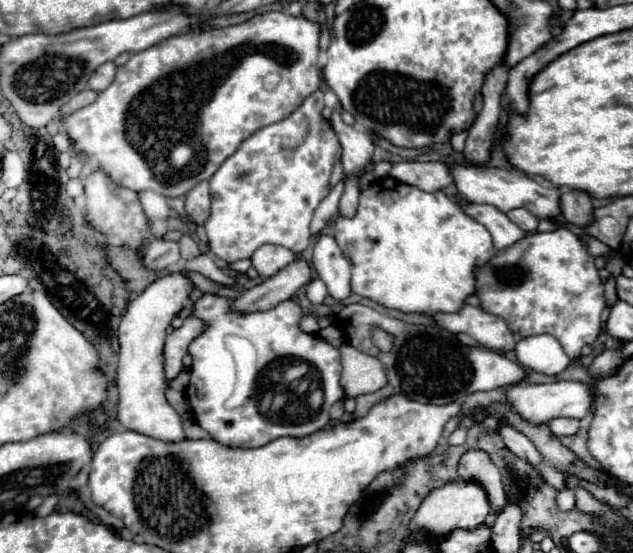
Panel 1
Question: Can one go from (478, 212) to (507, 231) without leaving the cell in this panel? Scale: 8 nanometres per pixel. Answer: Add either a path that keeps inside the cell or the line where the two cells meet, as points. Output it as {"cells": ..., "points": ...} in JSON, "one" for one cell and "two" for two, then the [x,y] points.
{"cells":"one","points":[[505,224]]}

